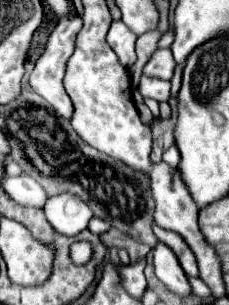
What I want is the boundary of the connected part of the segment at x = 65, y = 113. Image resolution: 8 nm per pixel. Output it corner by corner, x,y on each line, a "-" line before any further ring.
69,16
69,18
63,18
59,20
59,24
55,26
55,30
51,32
49,40
47,40
47,46
45,46
45,52
39,56
39,60
35,62
35,68
29,76
29,84
31,88
43,96
59,116
63,118
69,118
71,116
71,100
63,88
63,74
65,74
65,62
69,60
69,56
73,54
73,46
75,46
75,38
81,30
81,18
79,16

